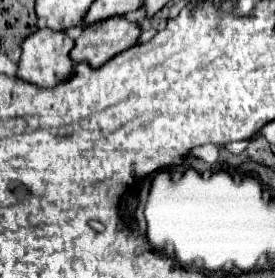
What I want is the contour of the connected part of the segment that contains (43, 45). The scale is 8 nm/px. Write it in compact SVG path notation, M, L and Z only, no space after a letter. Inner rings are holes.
M50 28L36 30L22 44L18 78L30 84L36 84L40 88L54 88L58 82L66 82L74 74L74 62L70 60L72 46L74 46L74 40L66 32L54 32Z

